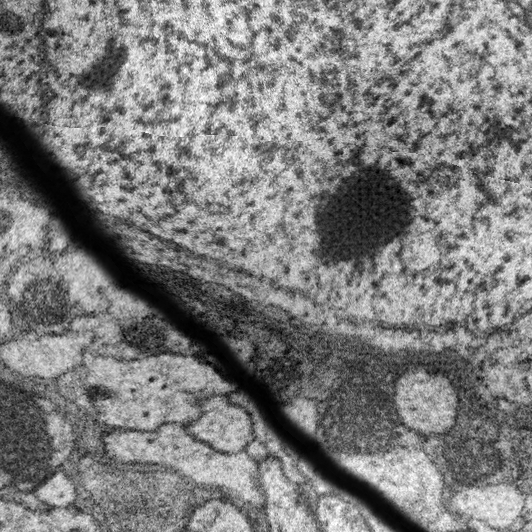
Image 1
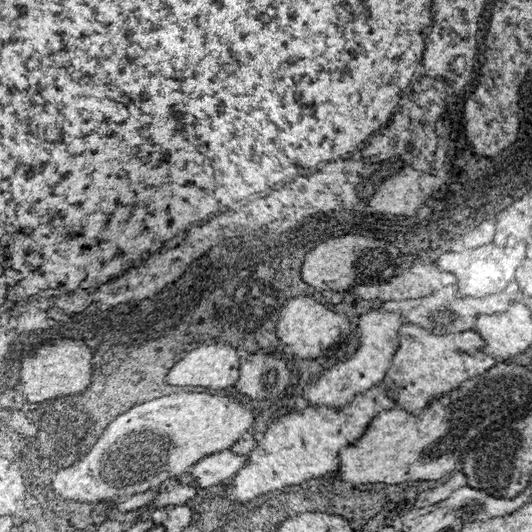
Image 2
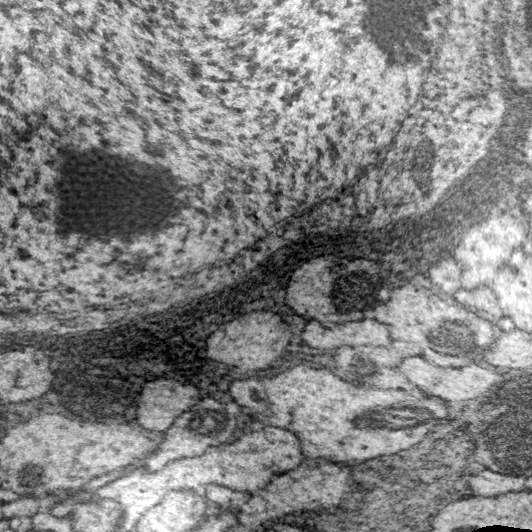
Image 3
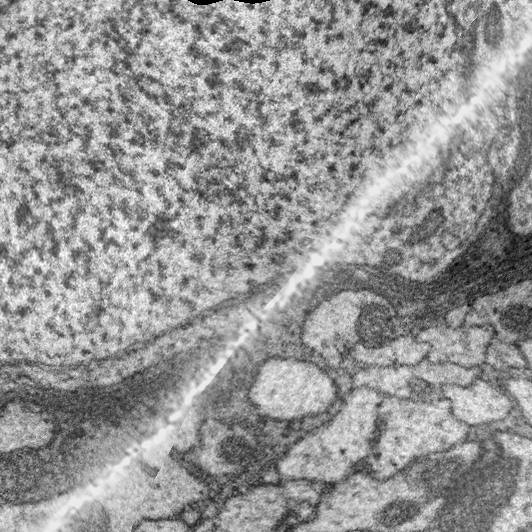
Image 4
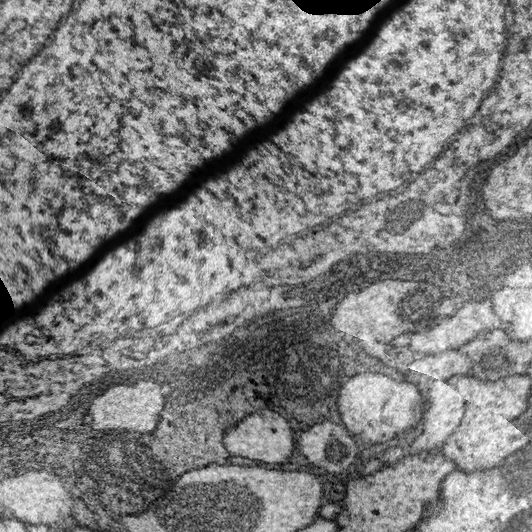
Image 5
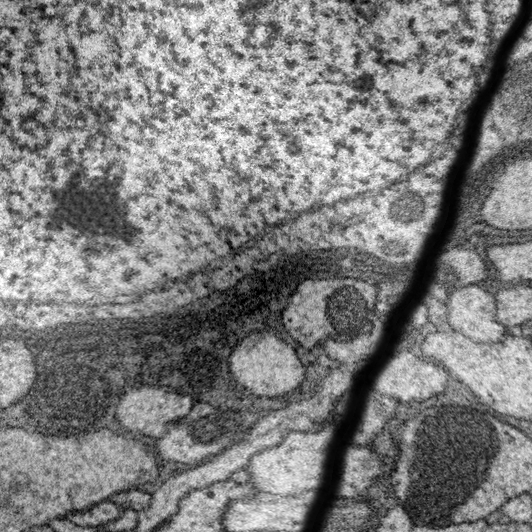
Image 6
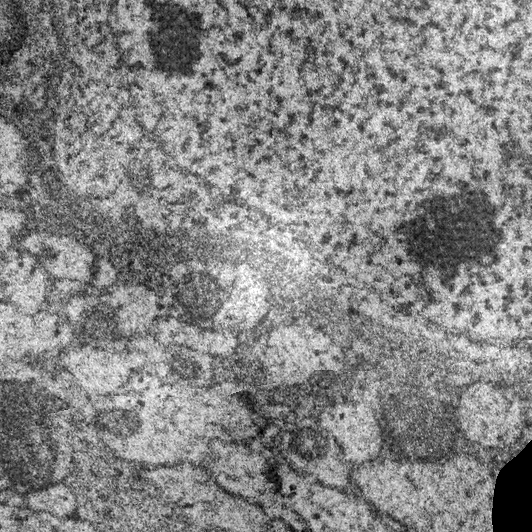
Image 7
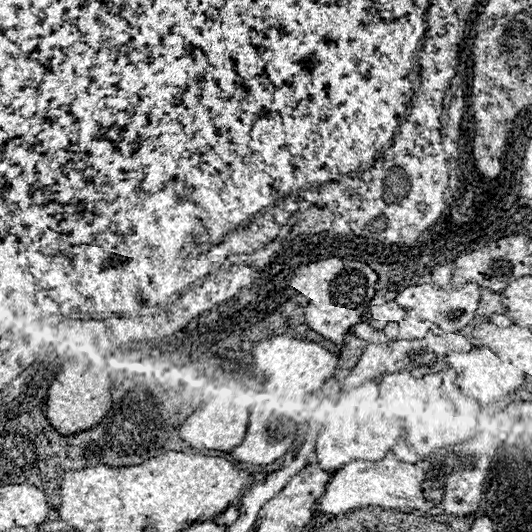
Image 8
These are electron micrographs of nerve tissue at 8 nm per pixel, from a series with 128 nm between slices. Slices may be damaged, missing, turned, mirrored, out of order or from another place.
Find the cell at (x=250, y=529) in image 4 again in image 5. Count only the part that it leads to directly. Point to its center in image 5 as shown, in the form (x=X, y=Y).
(x=393, y=501)

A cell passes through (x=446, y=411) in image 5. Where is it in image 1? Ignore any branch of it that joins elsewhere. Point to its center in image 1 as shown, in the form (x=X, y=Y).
(x=228, y=428)

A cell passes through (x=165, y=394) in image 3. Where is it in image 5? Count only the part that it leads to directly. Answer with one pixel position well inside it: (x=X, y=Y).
(x=268, y=437)

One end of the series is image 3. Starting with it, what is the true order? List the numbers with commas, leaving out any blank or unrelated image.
3, 7, 1, 6, 8, 4, 2, 5

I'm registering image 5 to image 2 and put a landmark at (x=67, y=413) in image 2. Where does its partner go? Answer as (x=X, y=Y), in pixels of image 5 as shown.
(x=120, y=443)

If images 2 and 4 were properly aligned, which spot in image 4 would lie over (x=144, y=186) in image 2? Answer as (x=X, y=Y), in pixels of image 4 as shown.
(x=117, y=287)

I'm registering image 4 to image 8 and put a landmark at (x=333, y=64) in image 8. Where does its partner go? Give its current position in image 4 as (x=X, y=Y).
(x=352, y=149)

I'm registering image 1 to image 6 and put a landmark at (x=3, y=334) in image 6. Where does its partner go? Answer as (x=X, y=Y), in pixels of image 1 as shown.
(x=417, y=363)

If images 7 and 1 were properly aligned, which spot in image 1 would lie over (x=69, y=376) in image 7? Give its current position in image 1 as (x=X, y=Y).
(x=27, y=362)

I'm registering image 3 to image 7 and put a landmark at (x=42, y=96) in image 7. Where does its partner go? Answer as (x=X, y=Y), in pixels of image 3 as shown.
(x=512, y=84)

